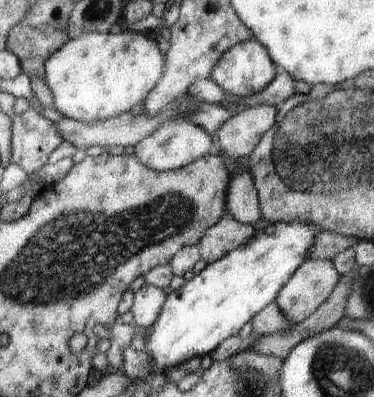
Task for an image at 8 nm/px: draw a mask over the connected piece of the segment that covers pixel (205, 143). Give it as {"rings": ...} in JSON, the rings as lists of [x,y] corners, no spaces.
{"rings":[[[185,119],[165,124],[156,134],[136,146],[134,155],[153,171],[170,172],[180,170],[214,151],[212,137]]]}

